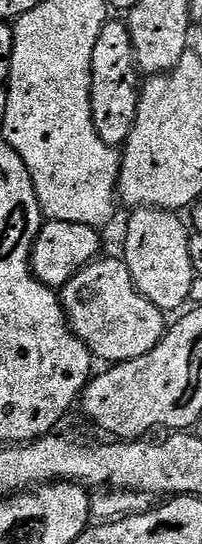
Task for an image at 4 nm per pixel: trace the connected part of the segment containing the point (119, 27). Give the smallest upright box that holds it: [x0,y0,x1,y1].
[92,18,142,149]

